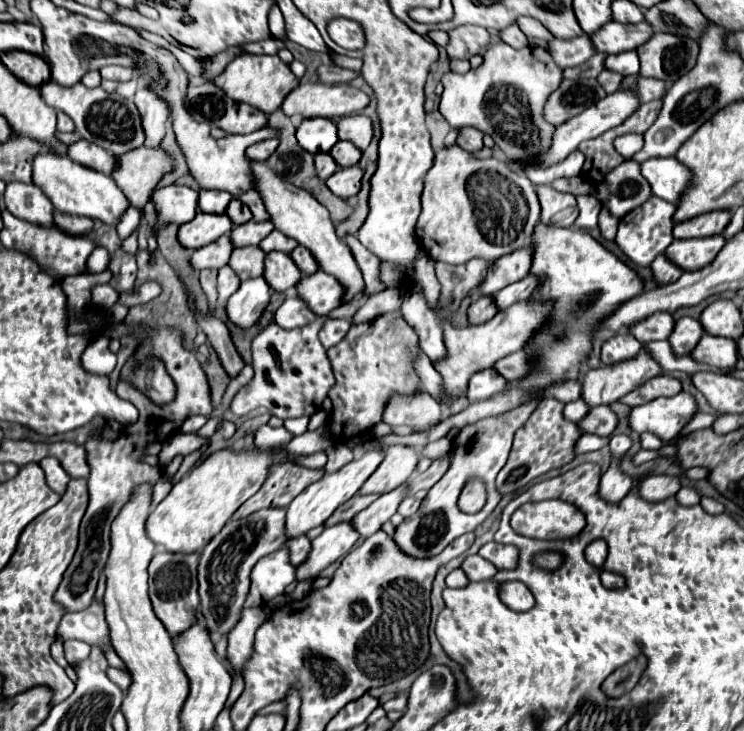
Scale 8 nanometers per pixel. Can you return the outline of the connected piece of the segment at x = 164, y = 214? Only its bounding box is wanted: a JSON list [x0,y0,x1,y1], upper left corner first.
[153,186,199,226]

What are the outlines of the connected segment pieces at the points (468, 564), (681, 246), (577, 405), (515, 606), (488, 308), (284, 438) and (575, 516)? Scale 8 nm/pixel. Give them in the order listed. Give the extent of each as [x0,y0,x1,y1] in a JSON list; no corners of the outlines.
[[461,554,497,580],[665,234,727,270],[565,400,589,422],[499,582,535,611],[469,296,499,324],[255,426,291,448],[511,499,586,540]]

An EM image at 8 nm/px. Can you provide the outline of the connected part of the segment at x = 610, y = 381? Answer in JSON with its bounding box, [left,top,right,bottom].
[583,348,663,408]

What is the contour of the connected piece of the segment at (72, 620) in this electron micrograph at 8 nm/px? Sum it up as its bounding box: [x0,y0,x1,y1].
[57,600,125,668]

